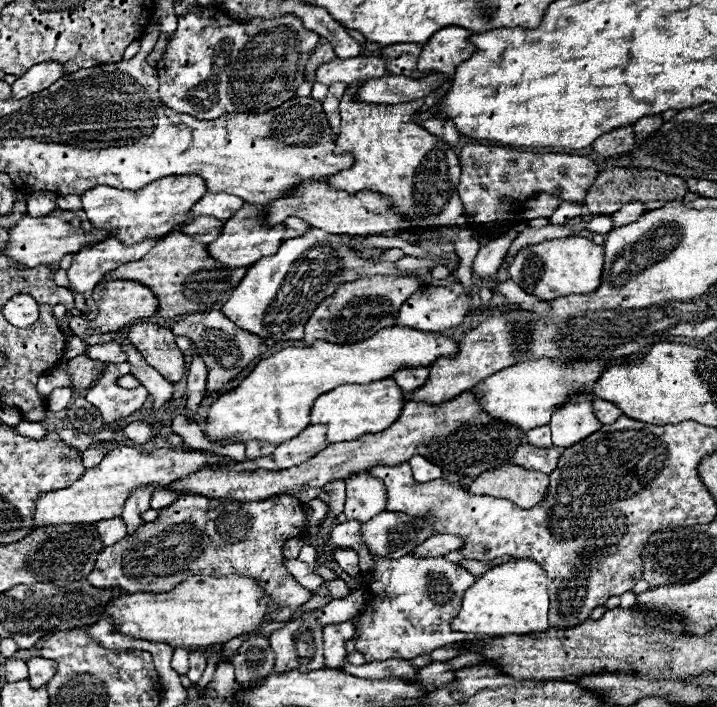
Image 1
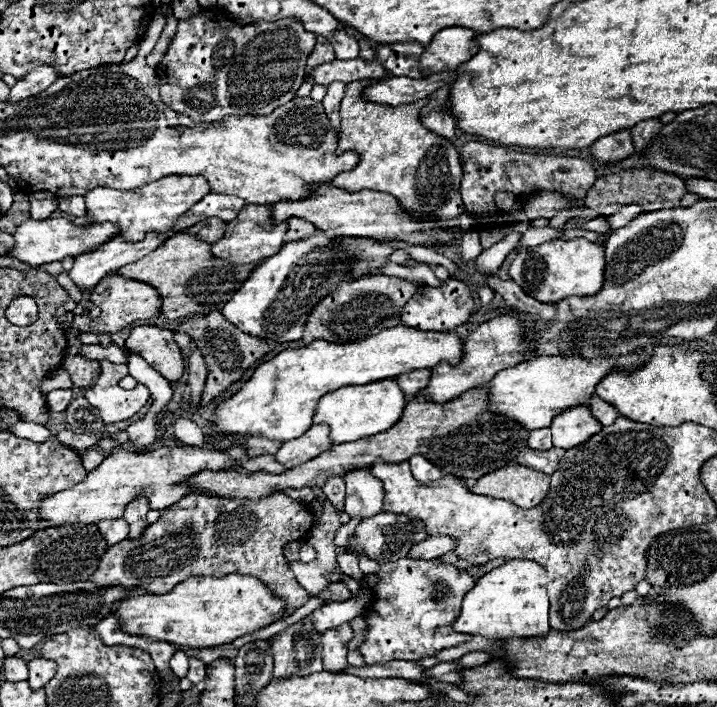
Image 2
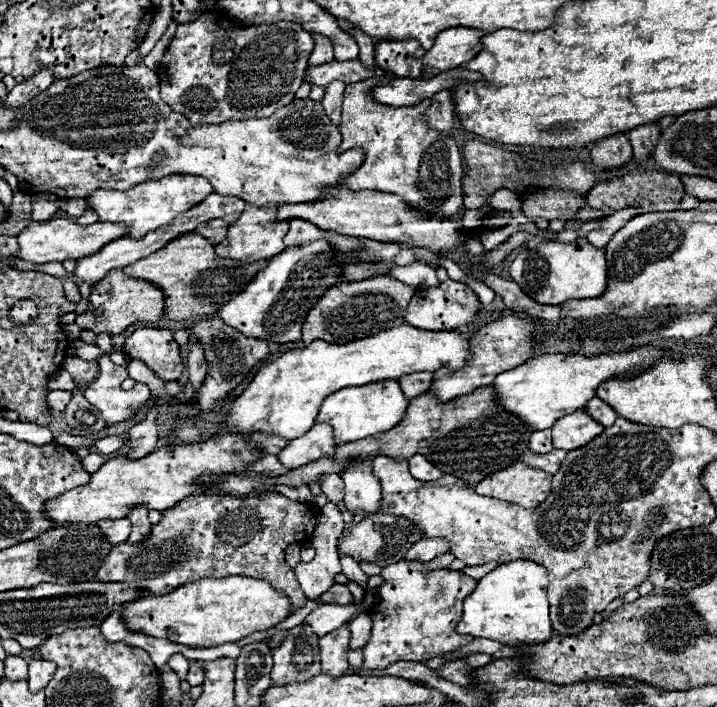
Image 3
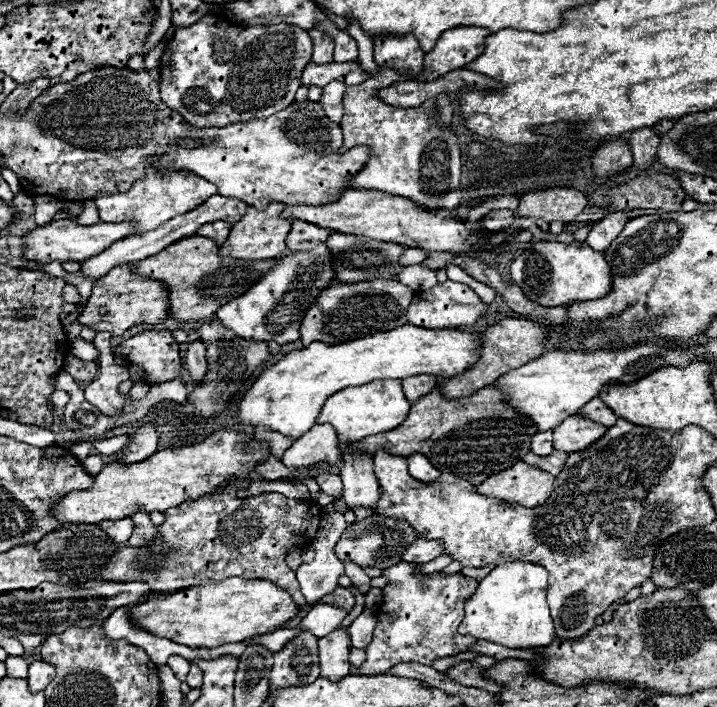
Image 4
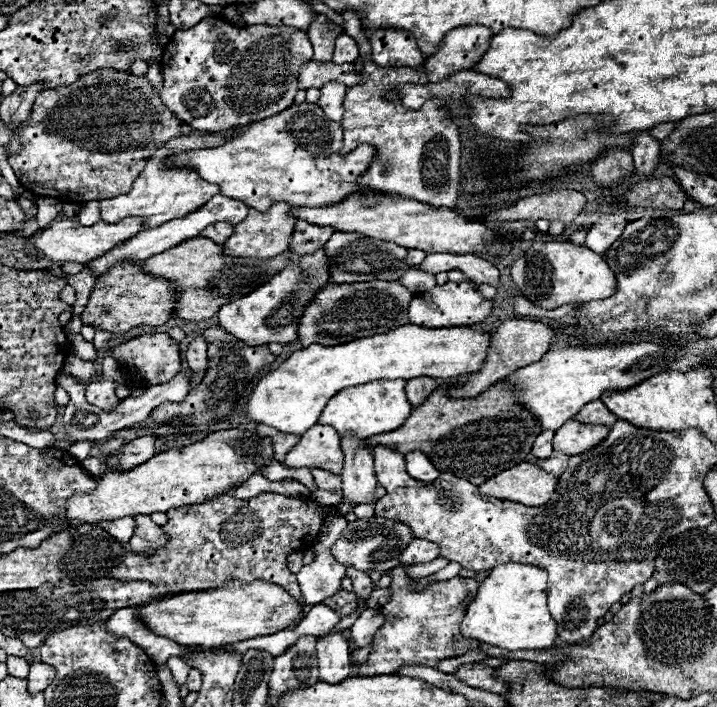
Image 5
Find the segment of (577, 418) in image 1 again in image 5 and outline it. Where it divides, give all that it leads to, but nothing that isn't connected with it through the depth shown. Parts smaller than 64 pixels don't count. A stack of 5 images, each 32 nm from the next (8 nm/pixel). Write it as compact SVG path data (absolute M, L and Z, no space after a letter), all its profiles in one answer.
M570 418L554 432L554 450L564 452L566 456L574 456L596 446L600 440L608 436L608 432L610 432L608 426L582 424Z

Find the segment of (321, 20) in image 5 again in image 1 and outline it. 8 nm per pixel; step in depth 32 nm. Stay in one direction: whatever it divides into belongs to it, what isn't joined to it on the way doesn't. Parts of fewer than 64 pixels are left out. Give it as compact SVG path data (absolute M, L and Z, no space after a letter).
M320 38L320 44L318 44L318 46L314 48L314 52L312 52L312 60L308 60L308 68L306 68L306 80L308 80L310 84L314 84L314 82L316 82L316 68L318 68L320 64L332 62L334 58L336 58L336 54L334 54L332 46L328 44L328 40Z

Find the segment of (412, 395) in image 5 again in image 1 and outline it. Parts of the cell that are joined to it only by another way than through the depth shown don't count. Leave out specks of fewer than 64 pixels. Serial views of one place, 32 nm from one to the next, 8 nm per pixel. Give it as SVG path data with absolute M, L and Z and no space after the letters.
M412 366L412 368L402 368L396 374L392 374L392 380L396 380L396 384L404 390L404 392L412 392L416 388L420 388L424 384L424 380L428 378L430 368L428 366Z

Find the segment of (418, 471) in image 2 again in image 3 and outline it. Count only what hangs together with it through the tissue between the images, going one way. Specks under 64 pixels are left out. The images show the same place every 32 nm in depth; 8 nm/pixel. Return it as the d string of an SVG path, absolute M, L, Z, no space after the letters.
M414 454L412 458L408 458L408 462L410 462L410 472L416 480L428 482L428 480L436 480L442 476L442 472L436 466L432 466L422 454Z

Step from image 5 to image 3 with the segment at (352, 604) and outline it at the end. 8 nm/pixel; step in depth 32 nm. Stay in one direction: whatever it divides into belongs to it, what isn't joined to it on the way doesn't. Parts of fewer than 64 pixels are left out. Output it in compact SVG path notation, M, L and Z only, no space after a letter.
M334 584L328 592L324 592L324 596L320 596L320 600L326 604L350 604L352 594L344 584Z

